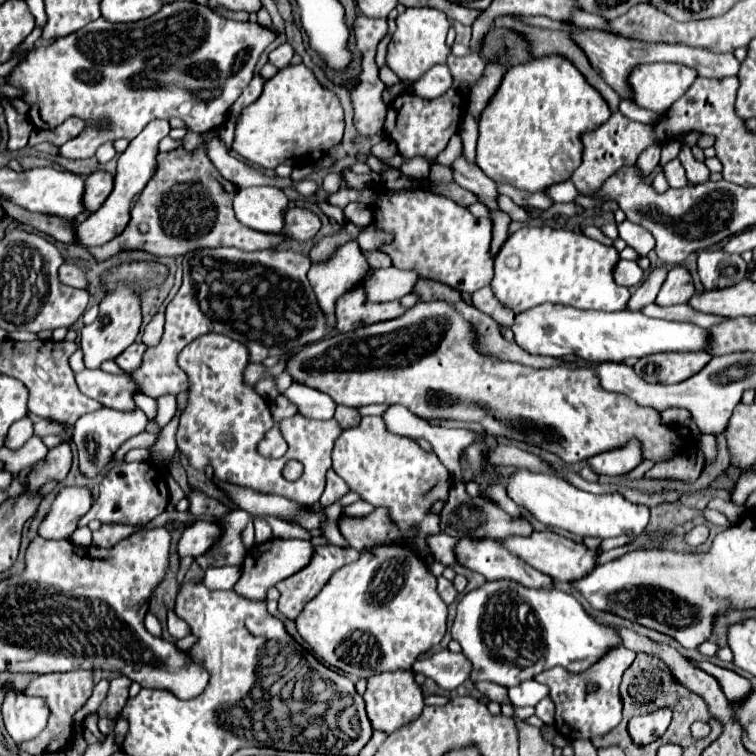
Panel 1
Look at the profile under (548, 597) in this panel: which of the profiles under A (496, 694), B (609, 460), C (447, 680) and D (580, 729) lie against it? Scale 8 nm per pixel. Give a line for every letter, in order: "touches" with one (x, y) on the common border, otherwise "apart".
A: touches (492, 682)
B: apart
C: touches (468, 661)
D: touches (582, 670)

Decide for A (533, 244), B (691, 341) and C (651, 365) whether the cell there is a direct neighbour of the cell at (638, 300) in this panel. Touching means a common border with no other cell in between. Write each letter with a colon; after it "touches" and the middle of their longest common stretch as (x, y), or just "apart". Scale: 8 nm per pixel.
A: touches (628, 300)
B: touches (634, 310)
C: apart

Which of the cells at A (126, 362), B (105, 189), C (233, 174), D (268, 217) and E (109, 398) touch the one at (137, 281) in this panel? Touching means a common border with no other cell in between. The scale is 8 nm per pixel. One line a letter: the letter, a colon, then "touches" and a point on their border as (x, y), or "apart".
A: touches (124, 350)
B: apart
C: apart
D: apart
E: touches (92, 369)

